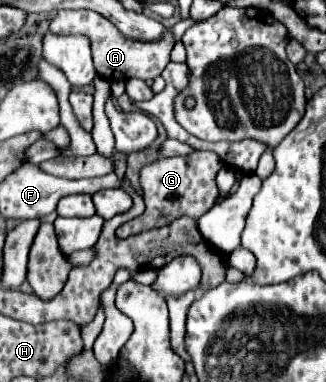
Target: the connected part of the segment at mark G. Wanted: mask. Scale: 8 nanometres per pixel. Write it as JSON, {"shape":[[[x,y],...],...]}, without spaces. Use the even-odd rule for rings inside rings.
{"shape":[[[195,151],[187,157],[163,157],[145,169],[141,169],[141,185],[143,185],[143,199],[145,199],[145,213],[141,217],[135,217],[121,225],[117,229],[119,239],[127,239],[131,235],[143,233],[147,229],[159,229],[163,225],[169,225],[171,221],[187,215],[193,219],[199,219],[203,213],[207,213],[217,199],[221,197],[219,187],[215,183],[217,171],[223,167],[219,161],[219,155],[213,151]]]}

